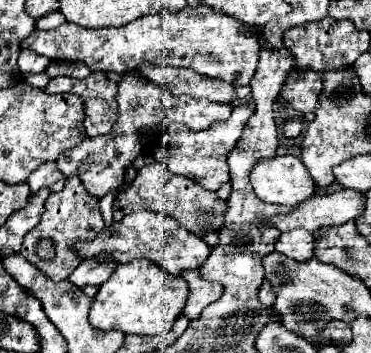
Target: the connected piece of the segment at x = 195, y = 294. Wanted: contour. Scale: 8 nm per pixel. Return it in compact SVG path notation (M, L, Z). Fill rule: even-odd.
M190 269L190 271L184 271L180 273L188 285L190 285L190 295L188 295L188 303L184 307L184 315L188 319L194 319L194 317L200 317L202 309L214 301L218 301L222 297L222 291L224 287L220 283L210 283L210 281L204 281L198 273L198 269Z

